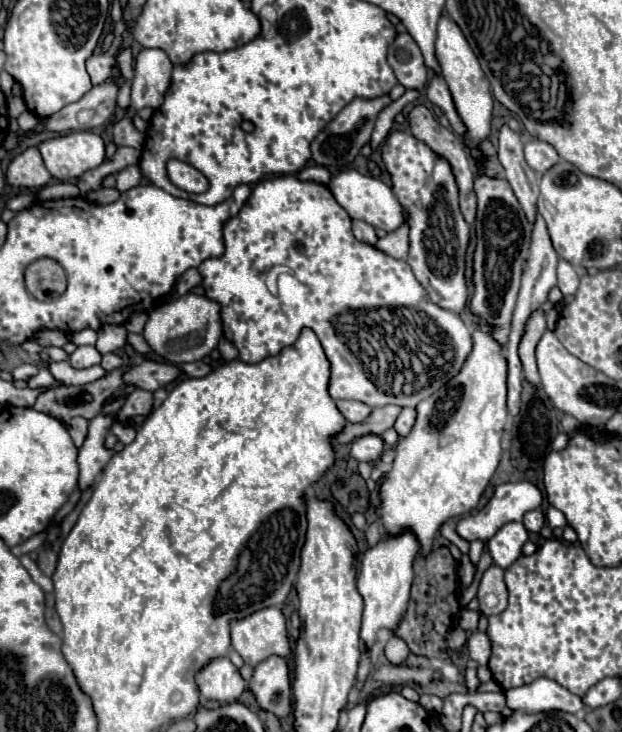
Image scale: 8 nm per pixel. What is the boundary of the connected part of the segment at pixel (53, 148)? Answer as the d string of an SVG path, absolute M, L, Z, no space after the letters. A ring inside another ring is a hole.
M73 131L37 145L47 171L59 181L75 181L85 171L99 167L105 157L103 139L89 131Z

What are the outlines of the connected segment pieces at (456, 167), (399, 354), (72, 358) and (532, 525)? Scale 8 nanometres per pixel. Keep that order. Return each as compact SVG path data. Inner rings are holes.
M415 105L415 107L411 109L411 113L409 113L409 129L411 129L411 133L413 133L417 139L421 139L423 143L427 143L437 155L443 155L443 157L451 163L453 173L455 173L455 177L457 177L457 185L459 185L461 213L463 213L463 217L465 217L467 223L473 223L473 221L475 221L475 211L477 211L477 199L475 199L475 193L473 193L473 179L475 179L475 175L473 175L471 163L467 161L467 153L465 153L463 141L461 141L453 131L449 131L447 127L443 127L443 125L435 119L433 111L427 109L425 105Z
M283 175L283 177L269 177L265 181L259 181L251 193L251 197L247 199L247 203L243 205L243 209L225 223L225 253L217 259L205 259L201 265L199 265L199 273L203 277L201 285L203 289L207 291L205 295L215 301L219 307L221 307L221 321L223 321L223 335L237 345L239 349L239 359L243 363L259 363L263 361L265 357L273 357L277 355L283 347L287 345L293 345L297 341L297 337L301 335L301 329L303 327L309 327L315 331L315 335L319 337L321 341L321 347L325 351L325 357L331 365L331 377L329 377L329 395L333 399L355 399L355 401L361 401L369 407L385 407L385 405L399 405L399 407L415 407L419 401L423 401L425 397L433 395L435 391L439 391L449 379L453 379L465 359L469 357L471 349L473 349L473 339L471 339L471 331L467 329L467 325L461 321L461 317L449 309L441 309L439 305L431 303L427 299L427 293L425 289L419 285L419 281L415 279L413 271L409 269L409 265L405 261L399 261L395 257L389 257L387 253L367 245L367 243L361 243L361 241L355 241L353 233L351 233L351 217L345 213L345 209L335 201L333 193L329 191L327 185L321 185L321 183L313 183L313 181L301 181L293 175ZM273 265L287 265L291 271L293 271L293 277L297 279L297 293L293 295L287 295L287 291L281 295L271 295L267 289L263 289L263 283L265 283L265 277L267 277L267 271L273 267Z
M77 347L71 355L69 355L69 365L75 369L85 369L91 365L97 365L101 361L101 355L95 347Z
M541 509L529 511L529 513L525 513L523 523L525 523L525 527L527 527L531 533L539 533L539 529L545 525L545 513L543 513Z

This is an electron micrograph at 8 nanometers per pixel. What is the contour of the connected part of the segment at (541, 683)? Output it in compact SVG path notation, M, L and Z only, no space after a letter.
M537 679L531 685L509 689L507 705L511 709L521 709L525 713L539 711L567 711L567 713L583 713L585 703L579 695L569 693L569 689L557 685L549 679Z

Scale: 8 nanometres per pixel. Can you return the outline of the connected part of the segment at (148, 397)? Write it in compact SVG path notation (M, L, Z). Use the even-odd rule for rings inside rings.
M135 389L127 397L125 405L121 407L117 419L119 421L131 421L131 417L135 417L135 415L149 415L151 407L153 407L153 393L145 391L145 389Z

